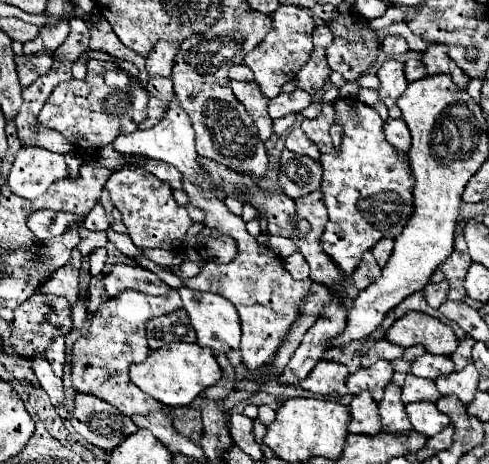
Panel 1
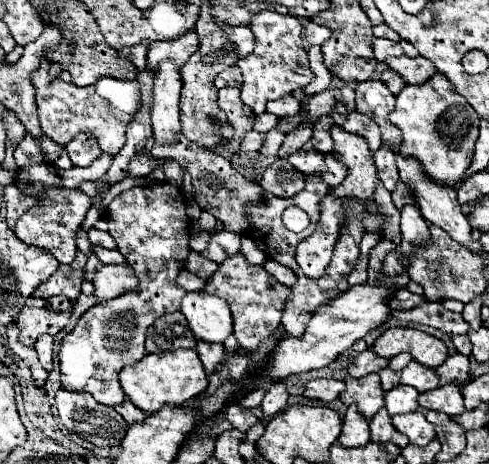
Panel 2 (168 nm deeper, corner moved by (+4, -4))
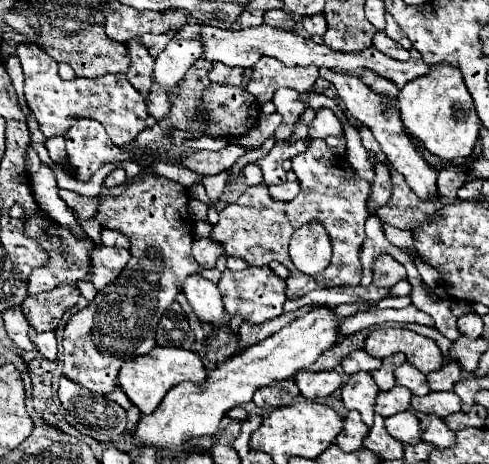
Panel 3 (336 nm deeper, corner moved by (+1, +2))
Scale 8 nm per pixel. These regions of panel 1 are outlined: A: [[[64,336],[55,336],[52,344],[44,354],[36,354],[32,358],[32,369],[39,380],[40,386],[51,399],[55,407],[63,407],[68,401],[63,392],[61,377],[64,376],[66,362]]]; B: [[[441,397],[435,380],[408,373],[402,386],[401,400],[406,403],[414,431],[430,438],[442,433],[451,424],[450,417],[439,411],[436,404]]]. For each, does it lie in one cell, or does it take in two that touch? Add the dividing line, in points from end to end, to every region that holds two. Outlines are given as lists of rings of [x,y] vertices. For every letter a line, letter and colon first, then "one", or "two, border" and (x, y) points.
A: two, border (44, 354), (51, 370), (60, 378)
B: two, border (435, 402), (422, 399), (406, 404)

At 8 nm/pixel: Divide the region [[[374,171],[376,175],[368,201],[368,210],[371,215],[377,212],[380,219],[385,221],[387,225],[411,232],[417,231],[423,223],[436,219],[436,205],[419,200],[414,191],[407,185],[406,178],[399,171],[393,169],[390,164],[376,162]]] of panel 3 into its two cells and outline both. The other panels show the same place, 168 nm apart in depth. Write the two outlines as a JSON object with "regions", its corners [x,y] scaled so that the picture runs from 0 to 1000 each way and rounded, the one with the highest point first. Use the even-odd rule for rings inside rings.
{"regions":[[[[769,349],[765,369],[769,377],[765,379],[765,397],[753,433],[753,453],[759,463],[771,457],[779,442],[787,442],[804,416],[802,381],[793,353]]],[[[793,353],[802,381],[804,416],[798,431],[771,450],[771,461],[791,485],[826,498],[849,500],[865,481],[892,472],[894,448],[885,438],[857,431],[830,394],[830,384]]]]}

